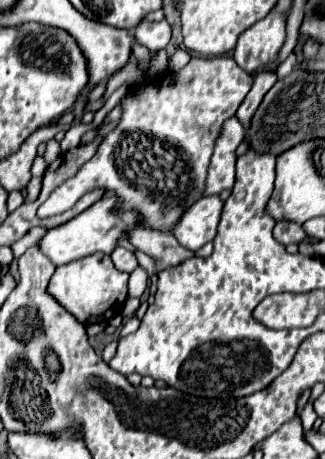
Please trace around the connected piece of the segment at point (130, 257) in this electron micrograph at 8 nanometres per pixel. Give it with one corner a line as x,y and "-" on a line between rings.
116,247
116,251
114,251
110,257
112,257
112,263
114,263
114,267
116,267
118,271
130,273
130,271
134,271
134,269
138,267
138,261
136,261
134,253
130,253
130,251
124,249
124,247

